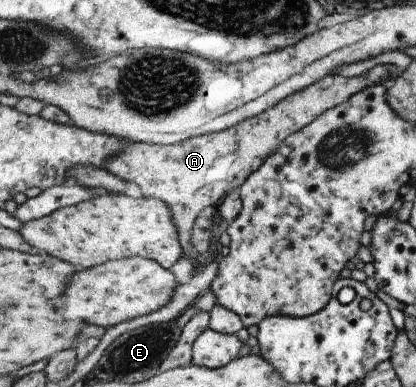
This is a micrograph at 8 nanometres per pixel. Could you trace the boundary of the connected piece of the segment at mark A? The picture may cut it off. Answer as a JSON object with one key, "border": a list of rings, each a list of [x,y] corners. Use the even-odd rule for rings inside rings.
{"border":[[[386,64],[377,65],[369,70],[366,75],[357,77],[331,74],[322,77],[320,81],[292,93],[278,104],[272,105],[270,109],[232,129],[208,133],[178,144],[131,142],[128,147],[126,143],[124,151],[118,157],[114,159],[110,157],[107,168],[118,177],[137,183],[148,198],[163,199],[172,207],[174,221],[177,221],[178,231],[181,233],[185,257],[192,261],[194,259],[198,265],[204,257],[194,249],[194,228],[207,208],[219,206],[229,193],[241,188],[253,173],[258,171],[264,160],[280,147],[280,143],[286,137],[300,131],[328,109],[348,101],[354,93],[380,84],[381,81],[386,80],[389,83]],[[193,252],[197,256],[193,255]]]}

